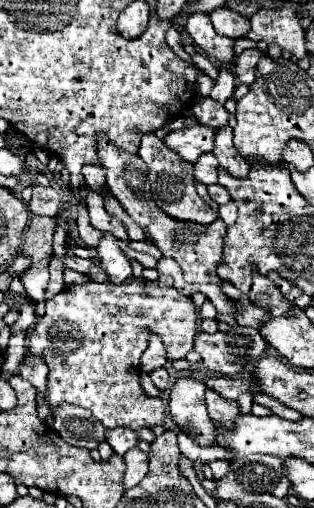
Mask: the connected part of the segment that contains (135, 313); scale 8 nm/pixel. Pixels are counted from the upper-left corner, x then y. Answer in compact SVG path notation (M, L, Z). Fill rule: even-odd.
M160 275L154 281L140 281L136 277L126 279L120 285L110 281L88 285L70 285L70 291L62 291L54 295L46 303L46 315L36 323L28 337L28 351L34 355L42 355L50 365L48 375L48 401L50 409L56 409L62 401L74 403L78 407L90 409L94 419L100 421L106 429L114 427L152 427L162 425L166 419L164 401L156 397L146 397L138 385L140 357L148 347L150 333L158 335L164 343L166 356L169 361L184 359L186 353L194 345L196 335L196 305L190 297L180 295L174 289L174 281L168 275Z

